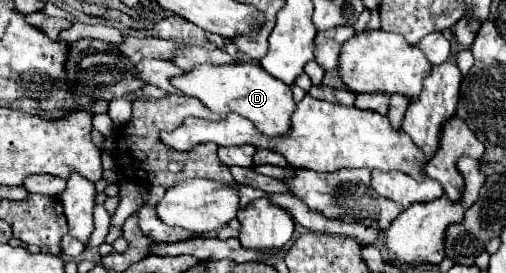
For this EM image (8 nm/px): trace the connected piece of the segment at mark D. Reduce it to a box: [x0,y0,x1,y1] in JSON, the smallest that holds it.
[170,61,296,137]

